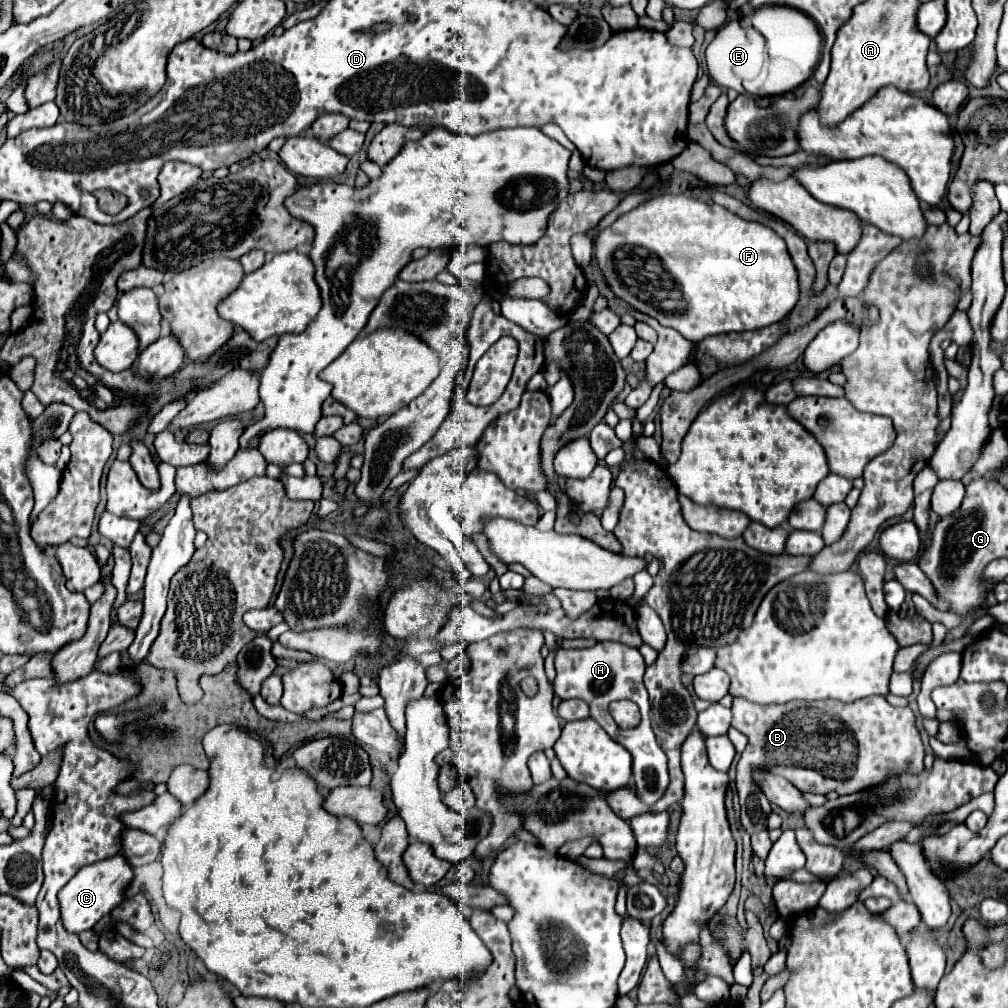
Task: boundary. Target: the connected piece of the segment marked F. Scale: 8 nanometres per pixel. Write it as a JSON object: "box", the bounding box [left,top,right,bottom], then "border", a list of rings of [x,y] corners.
{"box":[597,195,799,343],"border":[[[661,195],[655,197],[643,205],[639,205],[637,209],[629,211],[627,215],[621,215],[611,227],[607,227],[599,239],[597,239],[597,267],[601,269],[601,273],[605,275],[609,287],[613,289],[613,293],[617,297],[621,297],[623,301],[627,301],[633,309],[657,319],[663,327],[673,327],[677,329],[687,341],[699,343],[705,337],[711,335],[719,335],[719,333],[729,333],[729,331],[755,331],[755,329],[763,329],[767,325],[779,323],[787,317],[789,311],[793,311],[793,307],[799,301],[799,281],[797,281],[797,269],[793,265],[793,259],[789,257],[787,245],[785,241],[767,225],[761,225],[757,221],[745,221],[739,215],[733,215],[731,211],[719,207],[719,205],[705,205],[697,199],[685,197],[685,195]]]}

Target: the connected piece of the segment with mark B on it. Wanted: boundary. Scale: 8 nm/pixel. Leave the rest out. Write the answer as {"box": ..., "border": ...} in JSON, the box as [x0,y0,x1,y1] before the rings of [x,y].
{"box":[731,697,923,835],"border":[[[741,697],[733,699],[733,721],[731,725],[747,735],[749,743],[737,763],[737,795],[741,801],[741,825],[743,829],[753,835],[767,829],[767,815],[769,815],[769,801],[767,797],[751,783],[751,769],[763,767],[775,775],[789,779],[797,789],[809,793],[829,793],[837,791],[839,795],[857,793],[869,787],[877,787],[889,781],[897,773],[919,773],[923,767],[923,743],[921,735],[915,727],[915,713],[905,707],[893,707],[885,701],[885,697],[865,697],[853,703],[841,703],[833,699],[823,701],[791,701],[785,705],[755,705]]]}

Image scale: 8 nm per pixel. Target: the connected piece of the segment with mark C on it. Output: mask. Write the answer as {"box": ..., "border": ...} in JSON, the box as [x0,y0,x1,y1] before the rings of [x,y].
{"box":[59,855,133,933],"border":[[[119,855],[83,867],[59,893],[59,911],[65,931],[81,933],[93,929],[103,915],[111,913],[123,901],[123,891],[131,881],[133,881],[133,871],[127,865],[125,857]]]}

